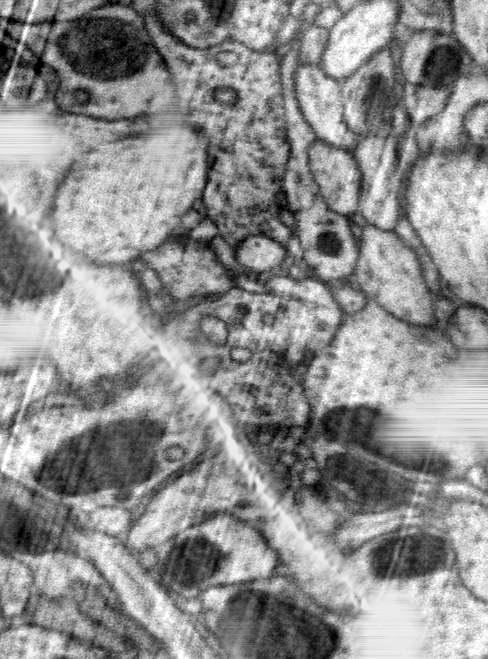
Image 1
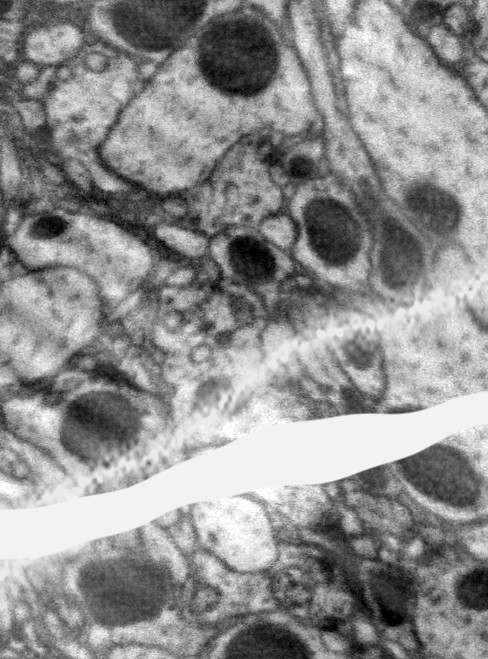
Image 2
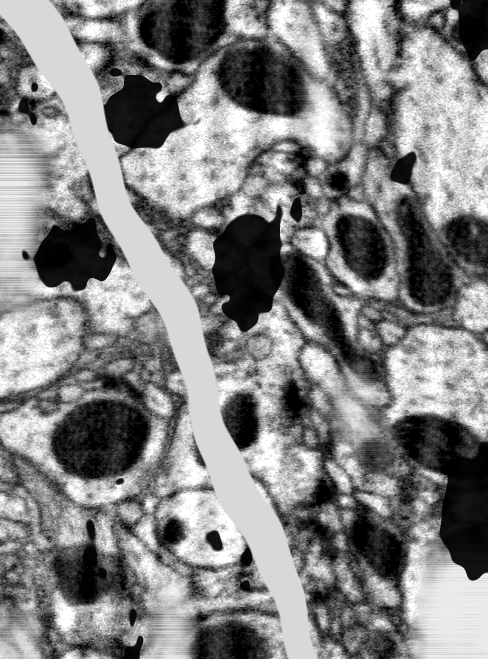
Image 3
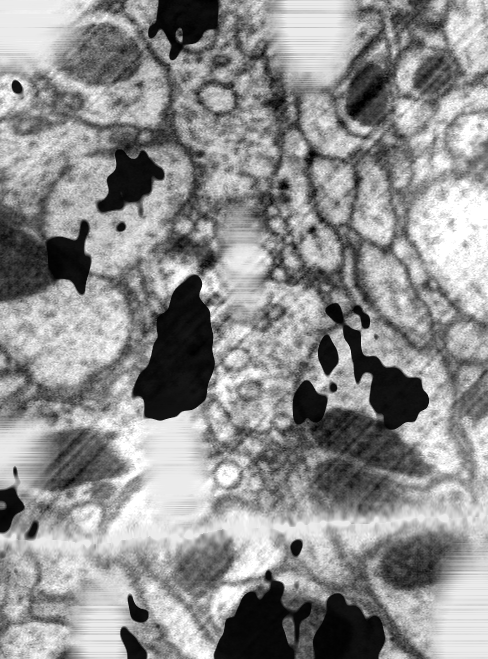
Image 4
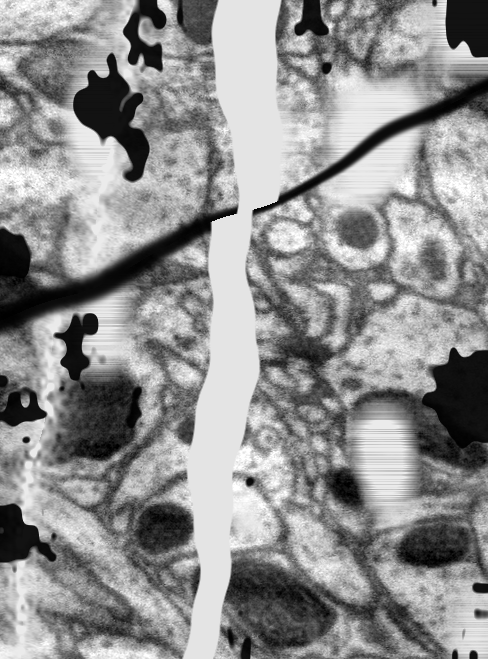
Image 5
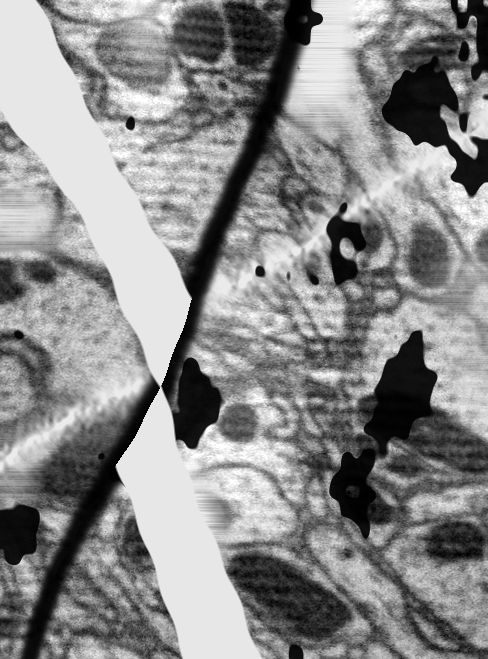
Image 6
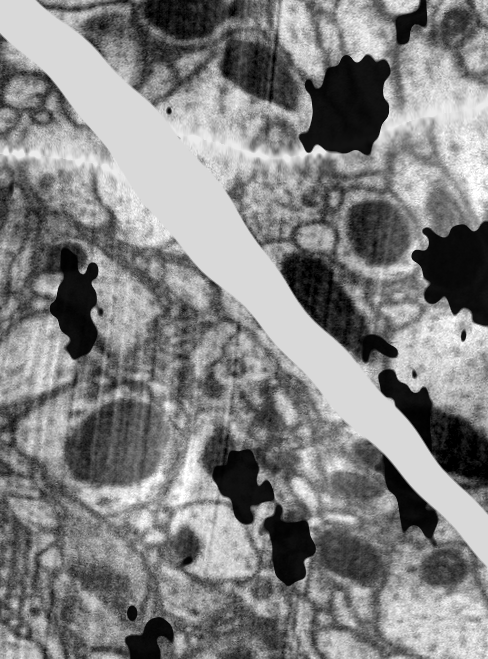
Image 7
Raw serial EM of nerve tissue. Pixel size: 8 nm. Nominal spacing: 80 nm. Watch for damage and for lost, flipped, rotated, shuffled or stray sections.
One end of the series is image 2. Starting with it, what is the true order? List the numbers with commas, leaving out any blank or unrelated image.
2, 3, 7, 6, 5, 1, 4

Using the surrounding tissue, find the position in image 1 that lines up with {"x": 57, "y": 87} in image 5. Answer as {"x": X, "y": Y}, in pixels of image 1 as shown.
{"x": 84, "y": 62}

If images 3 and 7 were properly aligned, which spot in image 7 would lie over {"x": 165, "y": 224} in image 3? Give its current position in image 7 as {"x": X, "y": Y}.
{"x": 142, "y": 248}

